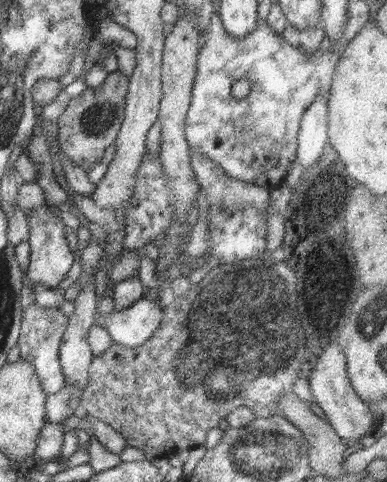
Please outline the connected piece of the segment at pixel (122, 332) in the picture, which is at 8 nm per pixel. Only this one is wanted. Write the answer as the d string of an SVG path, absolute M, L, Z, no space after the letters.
M140 298L130 307L100 317L100 328L106 330L114 344L133 348L148 341L162 325L164 305L160 299Z

